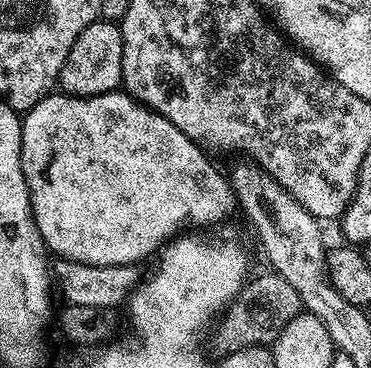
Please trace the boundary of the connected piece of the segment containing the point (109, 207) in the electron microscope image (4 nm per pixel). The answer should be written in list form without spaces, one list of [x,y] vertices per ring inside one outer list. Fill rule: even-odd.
[[[51,92],[39,104],[24,111],[21,124],[21,167],[27,180],[29,199],[33,205],[33,219],[39,228],[42,240],[57,258],[75,260],[79,264],[92,266],[131,266],[140,263],[140,258],[148,254],[156,255],[182,229],[184,222],[194,222],[201,226],[204,222],[221,222],[232,210],[235,210],[235,195],[228,177],[213,167],[213,162],[204,154],[202,147],[188,138],[171,120],[144,106],[137,99],[124,92],[96,94],[90,98],[76,98],[73,94]]]

